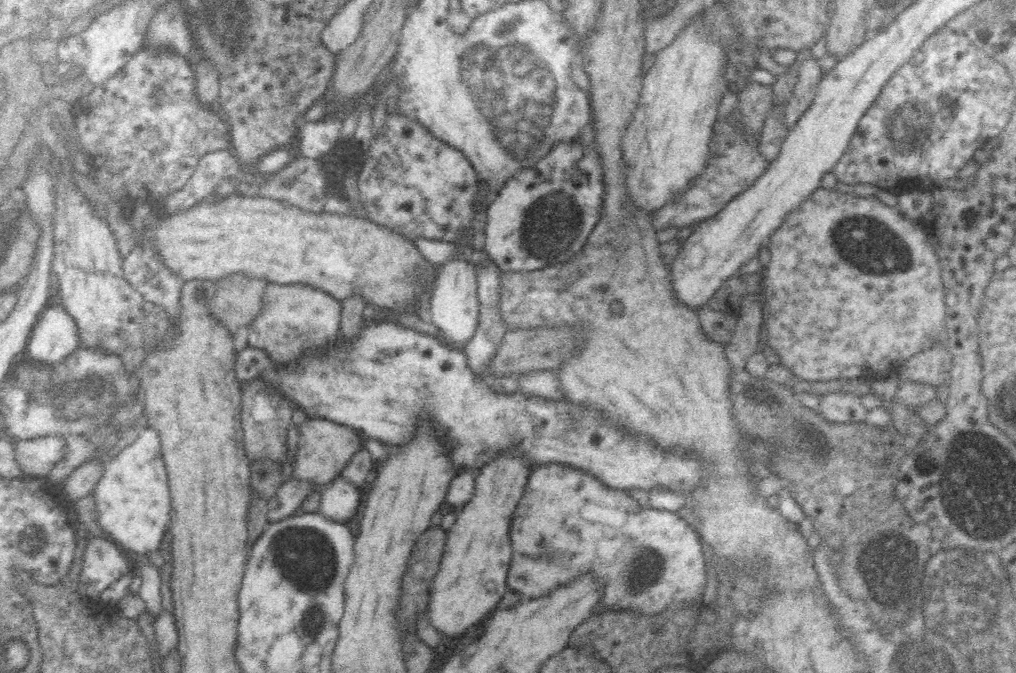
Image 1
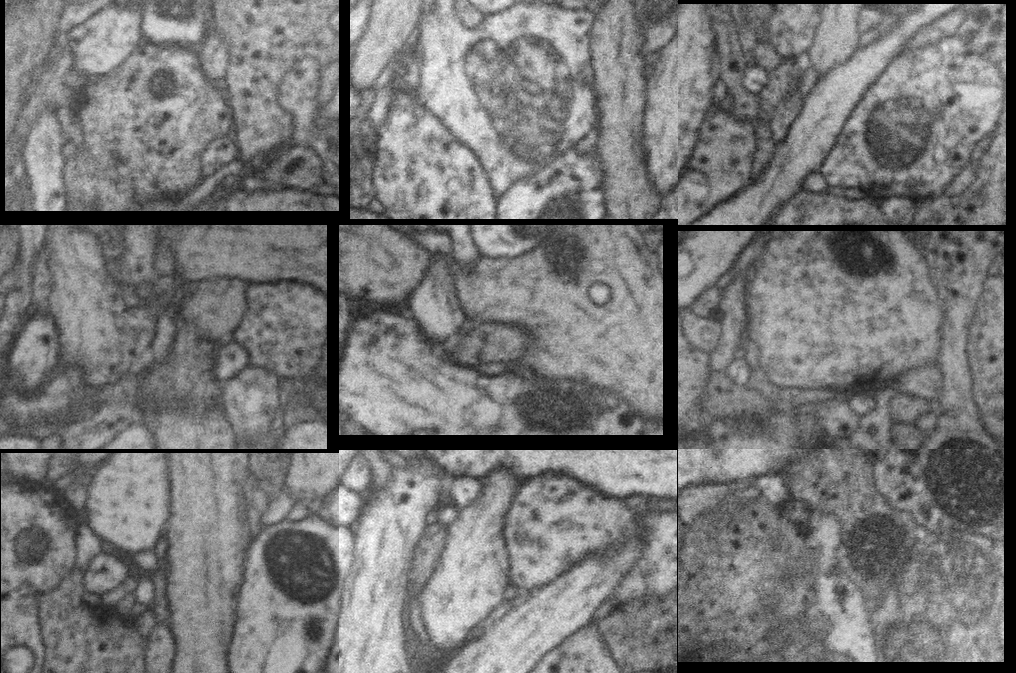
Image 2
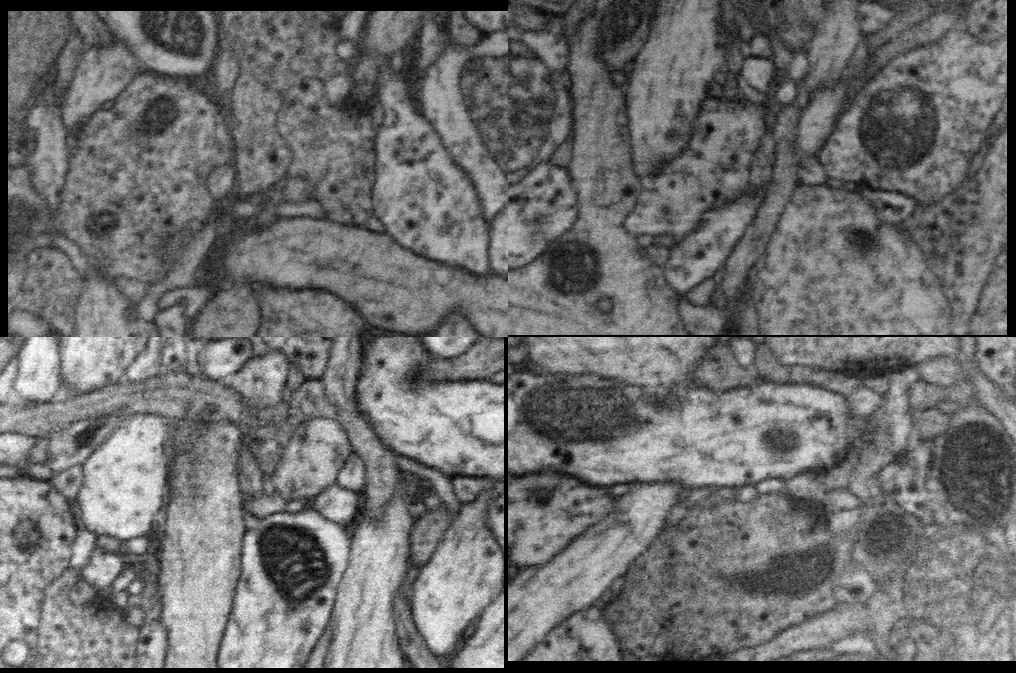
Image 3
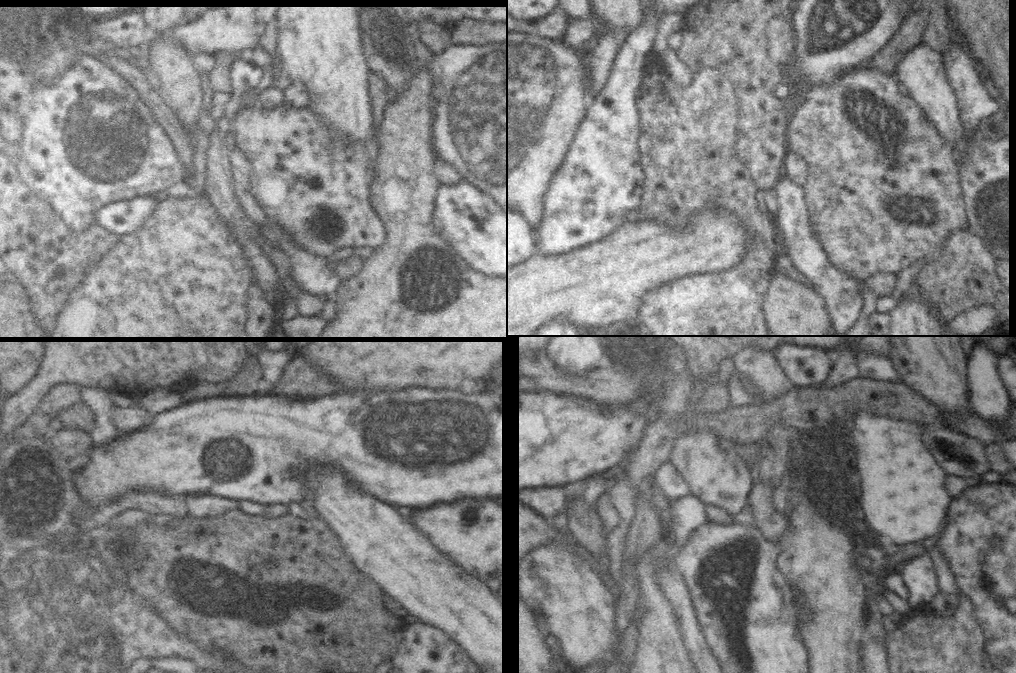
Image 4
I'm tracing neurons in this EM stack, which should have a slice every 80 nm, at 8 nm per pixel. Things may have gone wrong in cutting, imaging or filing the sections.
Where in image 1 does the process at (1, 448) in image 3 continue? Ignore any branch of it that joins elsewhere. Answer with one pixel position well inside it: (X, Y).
(35, 456)

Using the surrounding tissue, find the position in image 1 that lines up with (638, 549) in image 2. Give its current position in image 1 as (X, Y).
(639, 549)

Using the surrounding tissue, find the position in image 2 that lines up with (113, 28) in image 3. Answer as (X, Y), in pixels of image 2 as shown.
(110, 3)

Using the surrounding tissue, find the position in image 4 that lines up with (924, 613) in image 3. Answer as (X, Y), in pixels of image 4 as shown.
(84, 631)

